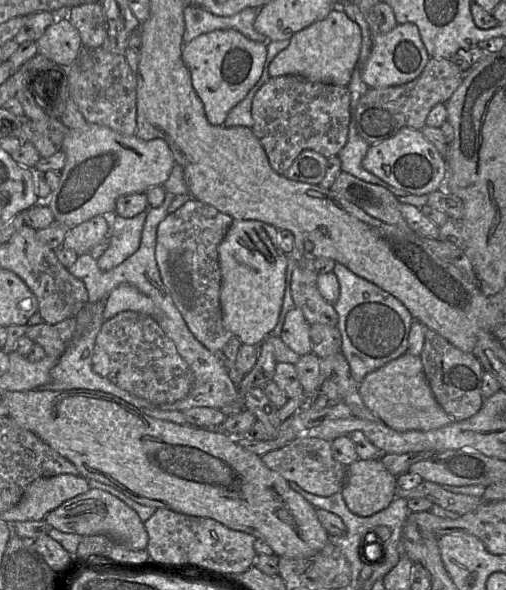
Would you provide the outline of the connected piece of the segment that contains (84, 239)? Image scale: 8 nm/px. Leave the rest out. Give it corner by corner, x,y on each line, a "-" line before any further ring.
102,214
97,215
77,226
70,228
64,238
62,246
74,250
78,255
89,253
90,250
97,245
111,230
111,215
116,214

